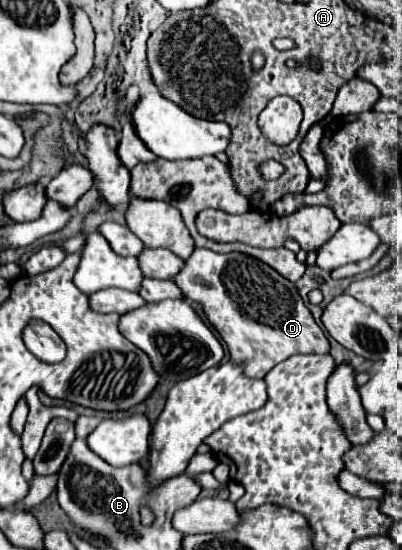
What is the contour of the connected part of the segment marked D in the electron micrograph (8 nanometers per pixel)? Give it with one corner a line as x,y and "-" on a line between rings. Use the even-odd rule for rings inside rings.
196,248
186,260
184,270
174,278
174,282
184,290
186,298
202,304
208,320
220,332
220,338
226,342
230,358
242,360
246,364
248,376
252,378
264,378
276,364
280,364
292,354
326,354
330,350
328,338
314,322
310,310
304,306
298,288
258,258
252,258
242,252
218,254
208,248

